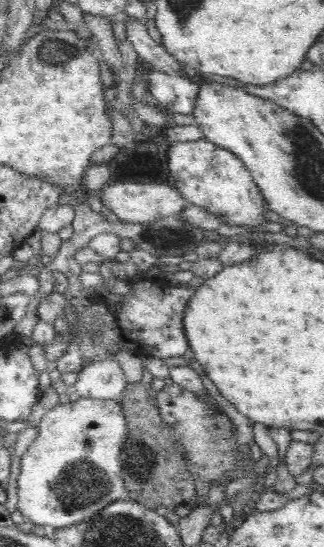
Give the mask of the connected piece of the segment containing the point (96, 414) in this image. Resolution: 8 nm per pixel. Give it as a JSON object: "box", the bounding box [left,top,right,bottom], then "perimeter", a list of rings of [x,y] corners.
{"box":[18,397,127,531],"perimeter":[[[79,397],[70,403],[57,404],[44,414],[38,424],[34,442],[22,455],[18,478],[18,511],[24,517],[52,531],[86,521],[110,502],[116,502],[127,495],[126,487],[119,476],[119,459],[125,436],[125,420],[119,400],[92,400]]]}

